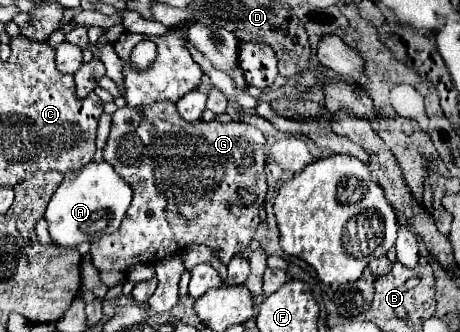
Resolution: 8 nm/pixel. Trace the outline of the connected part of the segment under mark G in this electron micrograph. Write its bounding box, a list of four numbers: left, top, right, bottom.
[92,102,266,272]

